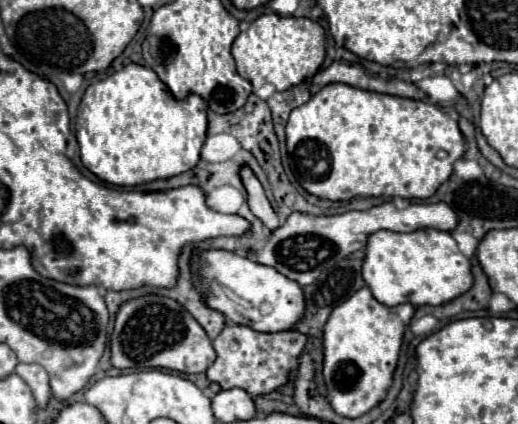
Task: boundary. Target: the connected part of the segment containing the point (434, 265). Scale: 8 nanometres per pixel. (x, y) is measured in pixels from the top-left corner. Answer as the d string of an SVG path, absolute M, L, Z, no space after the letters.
M424 228L414 232L378 230L366 240L366 256L362 262L362 278L374 298L386 306L410 302L414 306L440 306L472 286L470 260L458 250L450 232Z

